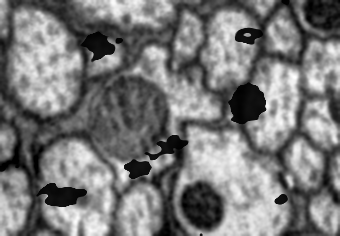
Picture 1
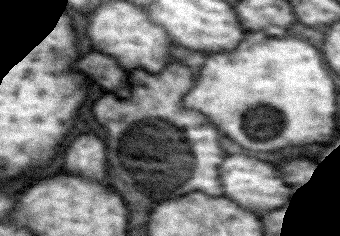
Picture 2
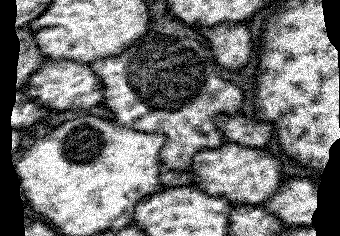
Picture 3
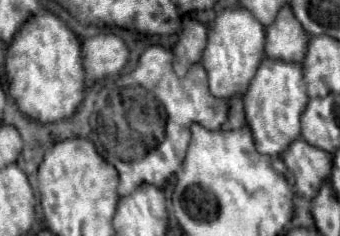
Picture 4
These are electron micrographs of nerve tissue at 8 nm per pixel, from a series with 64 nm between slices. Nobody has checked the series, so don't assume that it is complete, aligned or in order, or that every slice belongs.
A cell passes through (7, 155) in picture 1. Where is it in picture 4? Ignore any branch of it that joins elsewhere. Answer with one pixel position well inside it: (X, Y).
(0, 149)

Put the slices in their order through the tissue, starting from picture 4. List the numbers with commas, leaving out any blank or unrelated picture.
4, 3, 2, 1

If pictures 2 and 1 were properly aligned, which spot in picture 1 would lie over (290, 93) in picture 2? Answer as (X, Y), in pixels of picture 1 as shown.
(238, 220)

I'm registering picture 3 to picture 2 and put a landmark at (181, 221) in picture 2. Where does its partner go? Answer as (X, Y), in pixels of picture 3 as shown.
(118, 23)

